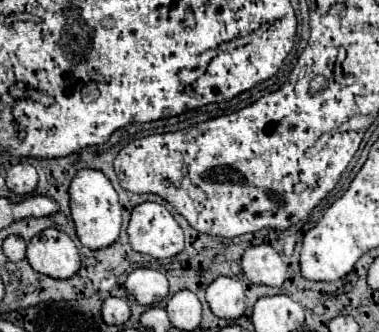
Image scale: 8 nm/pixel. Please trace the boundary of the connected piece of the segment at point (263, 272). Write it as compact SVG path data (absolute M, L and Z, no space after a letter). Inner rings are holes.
M268 244L250 246L242 256L242 270L252 284L282 286L286 280L286 266L280 254Z

